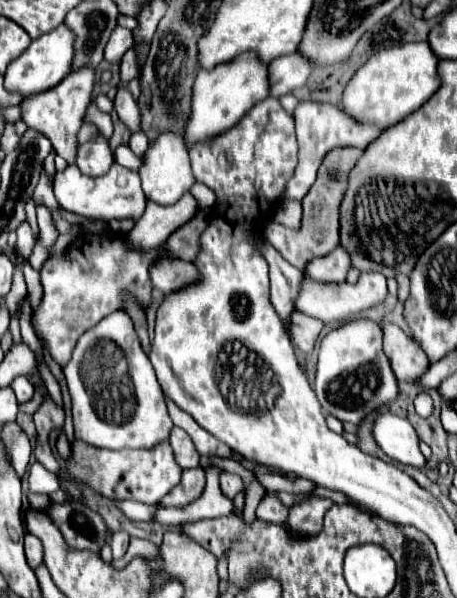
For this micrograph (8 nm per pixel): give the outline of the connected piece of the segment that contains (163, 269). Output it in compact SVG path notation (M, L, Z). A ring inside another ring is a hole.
M168 258L160 260L160 264L152 268L150 276L152 276L154 288L162 290L164 294L178 292L188 284L194 284L200 280L200 272L196 270L194 264L184 260L168 260Z

